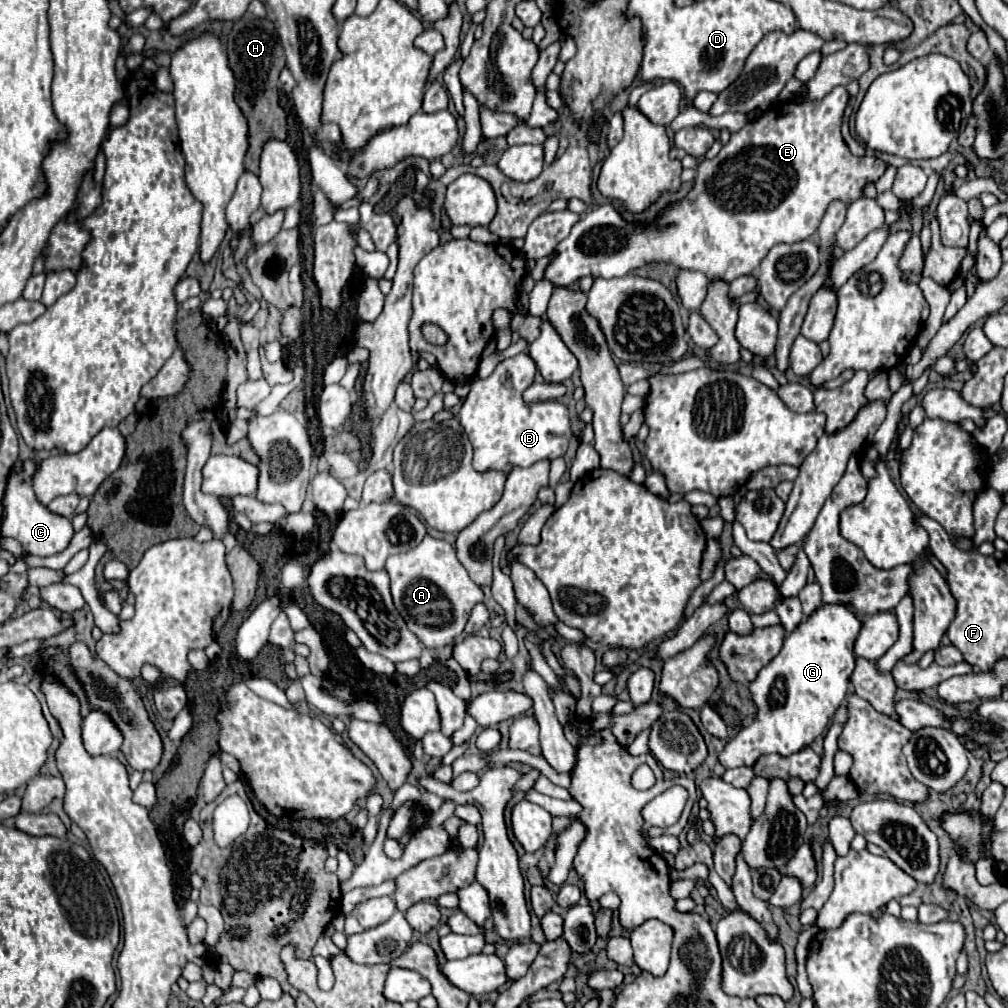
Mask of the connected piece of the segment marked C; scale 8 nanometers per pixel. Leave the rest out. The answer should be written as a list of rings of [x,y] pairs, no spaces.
[[[25,459],[21,463],[21,469],[15,465],[11,467],[7,487],[5,487],[5,497],[3,497],[3,521],[1,521],[1,535],[3,537],[13,537],[17,539],[27,553],[39,555],[39,557],[49,557],[59,551],[63,551],[71,537],[73,537],[73,527],[67,517],[51,513],[45,505],[41,505],[35,495],[33,495],[33,475],[37,471],[39,463],[33,459]]]

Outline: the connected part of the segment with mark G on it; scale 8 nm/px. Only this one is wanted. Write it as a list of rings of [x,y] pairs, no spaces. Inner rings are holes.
[[[823,605],[809,615],[785,639],[777,657],[749,683],[751,699],[757,707],[753,725],[741,729],[727,741],[719,753],[719,763],[725,769],[741,765],[753,767],[763,755],[777,753],[789,757],[811,745],[825,731],[847,695],[849,677],[855,667],[853,643],[859,629],[861,621],[845,605]]]

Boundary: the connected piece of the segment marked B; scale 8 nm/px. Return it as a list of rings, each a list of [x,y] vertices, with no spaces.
[[[527,353],[505,359],[487,379],[471,383],[471,391],[461,405],[459,421],[473,445],[475,471],[503,471],[513,467],[529,467],[543,459],[563,457],[573,437],[569,411],[565,407],[527,407],[523,391],[535,377],[535,361]]]

